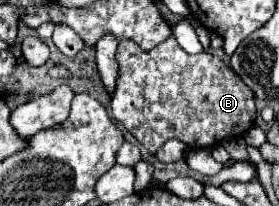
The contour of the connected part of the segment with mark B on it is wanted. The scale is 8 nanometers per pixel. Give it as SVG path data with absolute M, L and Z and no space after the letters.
M169 37L151 51L143 51L137 43L121 41L117 46L116 60L119 63L119 81L111 97L111 113L115 121L123 123L123 127L151 155L155 155L155 151L169 139L179 139L191 149L219 145L225 139L245 135L255 123L257 109L253 91L239 79L239 75L235 75L229 65L207 51L189 55L177 45L175 37Z

